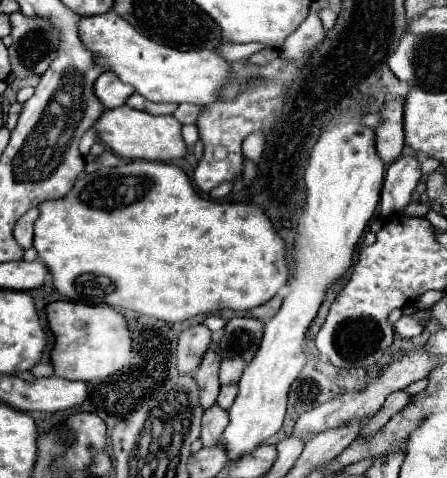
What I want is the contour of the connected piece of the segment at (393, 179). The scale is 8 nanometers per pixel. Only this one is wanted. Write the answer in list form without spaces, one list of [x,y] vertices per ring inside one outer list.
[[[399,156],[387,168],[387,176],[381,190],[381,216],[391,216],[393,212],[403,212],[411,202],[411,194],[421,180],[421,164],[417,156]]]

